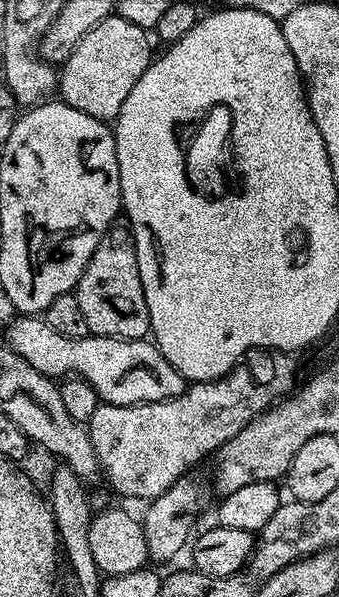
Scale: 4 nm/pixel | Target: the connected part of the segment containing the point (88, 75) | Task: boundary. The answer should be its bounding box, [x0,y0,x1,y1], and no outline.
[59,16,153,123]

